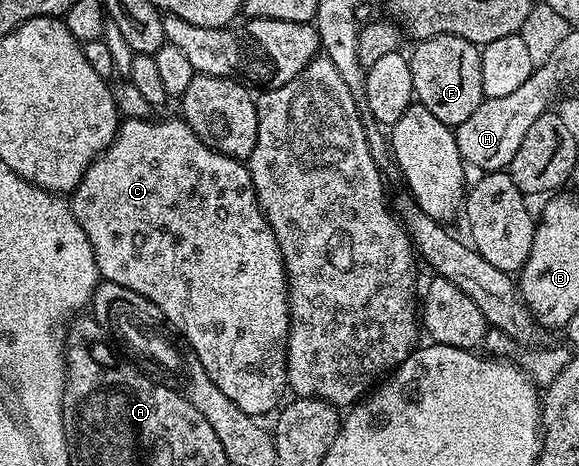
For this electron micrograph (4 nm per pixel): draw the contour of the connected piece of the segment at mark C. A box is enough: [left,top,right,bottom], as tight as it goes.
[70,118,288,417]

